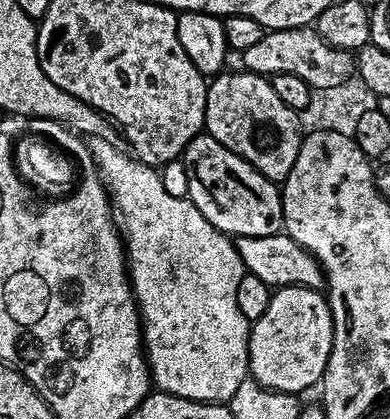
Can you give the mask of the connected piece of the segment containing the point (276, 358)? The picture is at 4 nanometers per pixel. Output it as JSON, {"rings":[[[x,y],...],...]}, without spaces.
{"rings":[[[283,286],[272,291],[265,311],[249,327],[248,377],[267,390],[300,395],[300,390],[322,381],[333,347],[333,321],[326,295],[302,286]]]}

